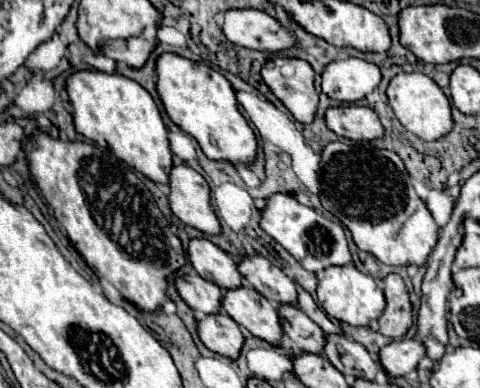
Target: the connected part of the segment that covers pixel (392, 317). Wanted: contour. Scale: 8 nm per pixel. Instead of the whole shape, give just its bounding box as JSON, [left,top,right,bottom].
[380,273,412,339]

